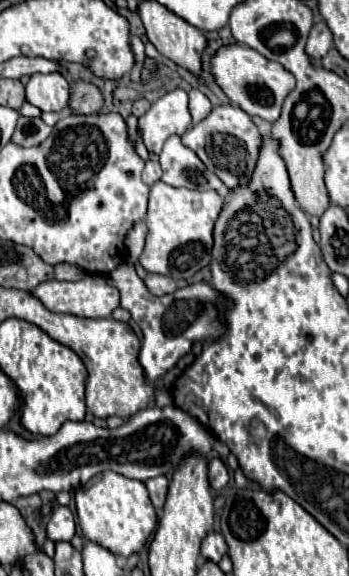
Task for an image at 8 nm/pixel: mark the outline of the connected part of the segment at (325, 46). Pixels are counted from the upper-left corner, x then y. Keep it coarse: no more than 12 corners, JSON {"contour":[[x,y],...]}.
{"contour":[[325,21],[315,23],[307,41],[307,55],[323,59],[333,45]]}

